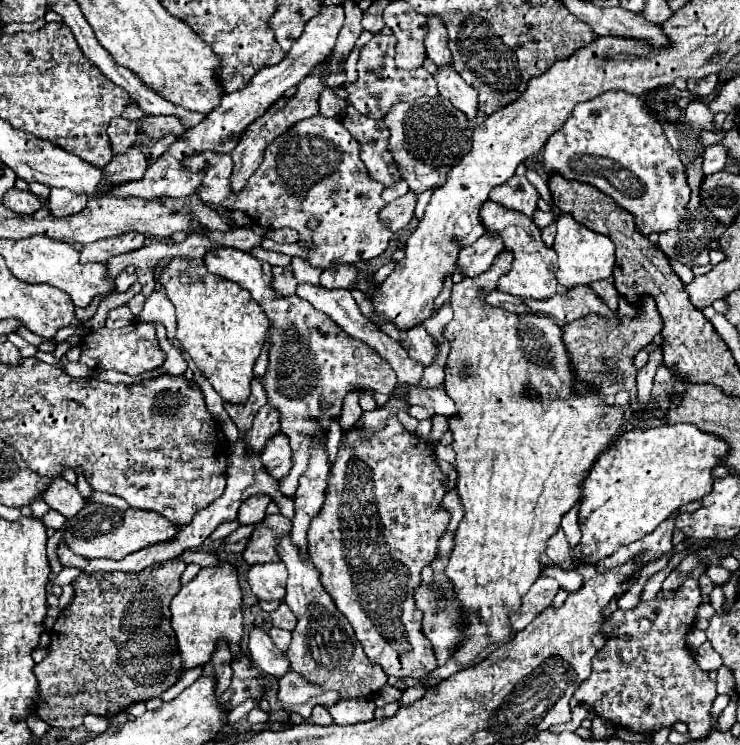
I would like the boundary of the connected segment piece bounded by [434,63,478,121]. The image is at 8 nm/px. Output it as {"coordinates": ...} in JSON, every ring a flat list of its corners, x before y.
{"coordinates":[[442,65,436,69,434,79,438,83,438,91,444,99,448,99,454,107,466,113,466,117,472,121,478,113,478,95,476,91,454,71,454,67]]}

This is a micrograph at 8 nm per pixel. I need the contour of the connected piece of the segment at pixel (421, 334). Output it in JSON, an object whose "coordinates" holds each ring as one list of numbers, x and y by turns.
{"coordinates":[[416,327,416,331,406,331,406,335,402,339,402,347,408,351,410,359,422,363,424,367,432,365,438,355,438,345,426,333,424,327]]}

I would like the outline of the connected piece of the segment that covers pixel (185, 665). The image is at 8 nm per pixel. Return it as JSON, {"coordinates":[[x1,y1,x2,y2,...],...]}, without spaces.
{"coordinates":[[220,561,216,567,202,567,198,575,174,595,170,611,172,611,172,629,176,633,178,651,182,657,182,671,196,665,206,665,222,639,228,643,232,657,244,653,242,651,244,629,242,629,240,605,242,605,242,591,238,585,238,575,236,569,226,561]]}

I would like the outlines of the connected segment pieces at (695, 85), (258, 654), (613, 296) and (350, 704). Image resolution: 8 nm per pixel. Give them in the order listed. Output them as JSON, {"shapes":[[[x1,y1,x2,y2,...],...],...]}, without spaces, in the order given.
{"shapes":[[[710,75,704,79,688,79,688,91,696,95,710,95,718,83,718,75]],[[252,625,250,635,248,635,248,653,250,659,264,671,274,677,282,677,288,671,288,659,286,655,272,643,270,635]],[[596,281,596,283,592,283,590,285,590,289,612,309,612,311,616,311,618,309,618,291,614,289,614,285,612,285,612,281]],[[342,699,334,707,330,707,330,715,334,723,350,725,358,721,372,721,374,719,376,703,372,699]]]}

